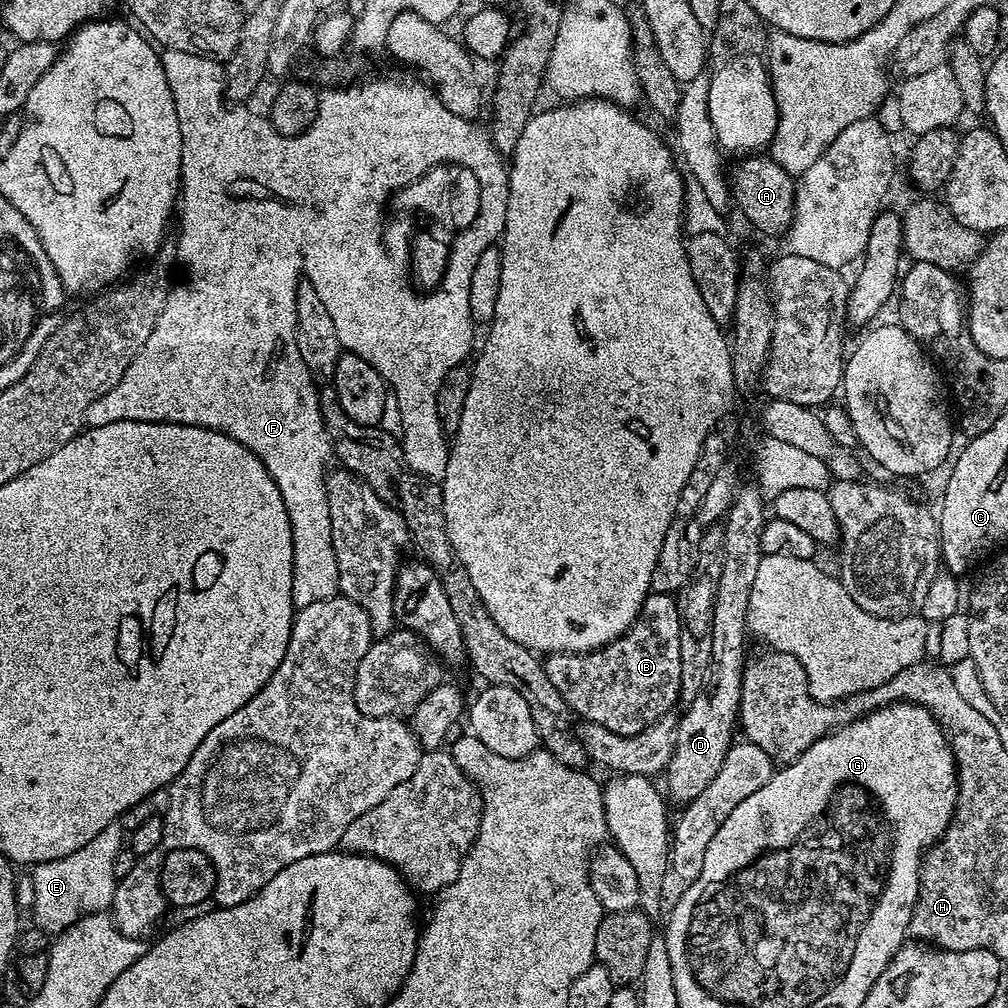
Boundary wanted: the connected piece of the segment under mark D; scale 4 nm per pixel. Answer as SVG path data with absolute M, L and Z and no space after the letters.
M732 608L732 612L715 612L715 639L712 642L712 658L710 658L710 668L708 674L702 681L702 687L697 696L686 708L684 716L677 721L675 754L671 756L664 771L666 778L666 788L664 790L667 799L677 806L685 806L694 801L700 792L704 791L712 779L717 776L721 769L729 749L733 743L733 730L739 717L741 700L741 678L746 667L744 660L744 650L746 648L746 638L748 639L747 621L740 617L740 608Z

